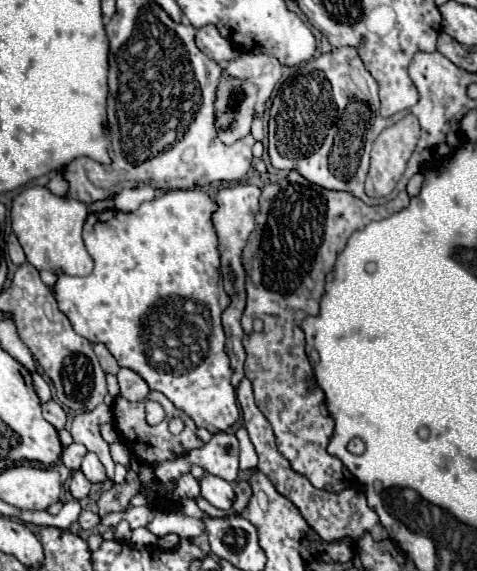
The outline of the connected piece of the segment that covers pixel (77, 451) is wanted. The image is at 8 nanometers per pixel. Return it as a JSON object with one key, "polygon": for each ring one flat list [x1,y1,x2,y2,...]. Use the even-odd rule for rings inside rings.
{"polygon":[[72,443,70,447,66,447,66,449,64,449,62,463,64,463,68,469,76,471,76,469,80,469,80,463,82,463,82,459,84,459,84,455,86,455,86,453,88,453,88,449,86,449,84,445]]}

